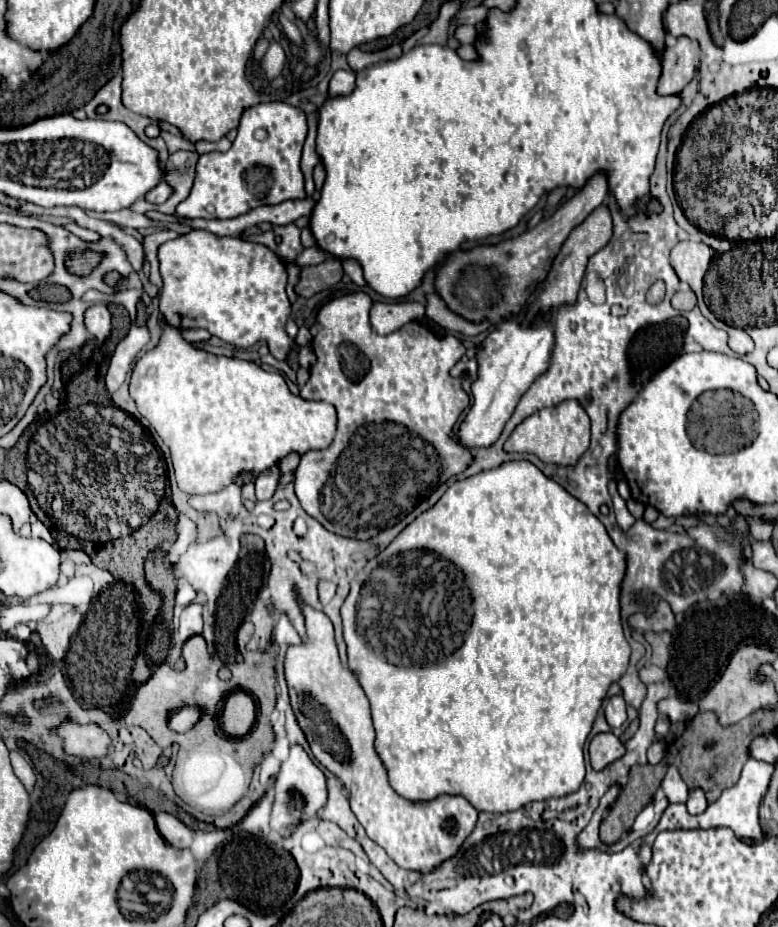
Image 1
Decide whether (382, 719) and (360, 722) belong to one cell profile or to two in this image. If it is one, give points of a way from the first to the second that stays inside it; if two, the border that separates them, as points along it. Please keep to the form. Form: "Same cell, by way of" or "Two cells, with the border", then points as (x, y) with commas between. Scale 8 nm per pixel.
Two cells, with the border (359, 683), (363, 686), (363, 691), (365, 691), (365, 695), (367, 695), (370, 703), (372, 722), (376, 733), (374, 746), (381, 760)

